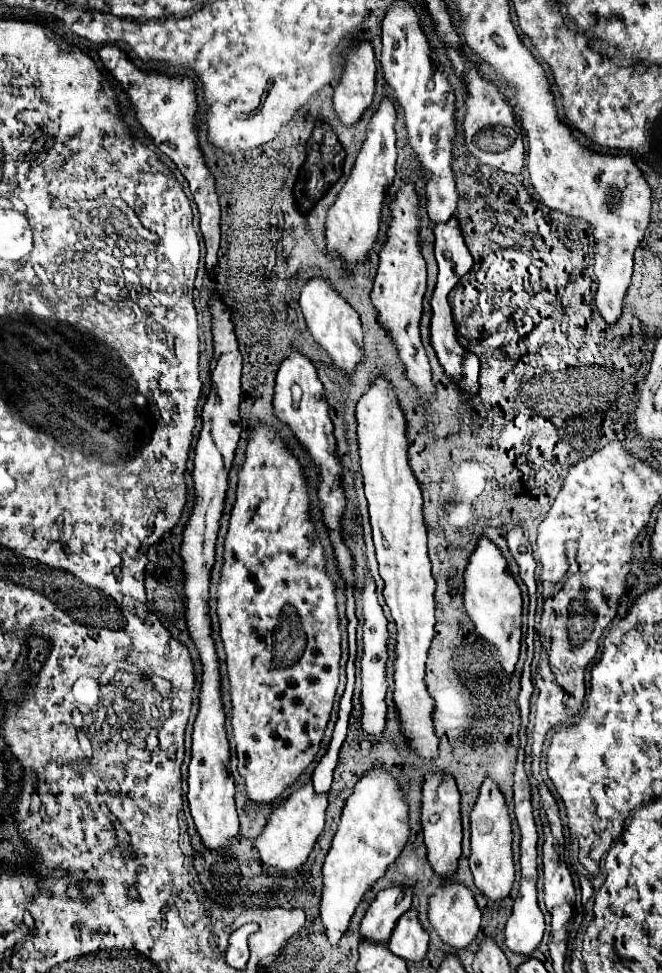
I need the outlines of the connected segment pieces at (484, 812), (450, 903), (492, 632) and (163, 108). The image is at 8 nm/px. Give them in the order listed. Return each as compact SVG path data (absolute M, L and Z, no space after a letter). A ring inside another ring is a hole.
M485 778L477 804L471 810L471 856L469 856L469 866L473 874L473 882L477 890L489 898L491 902L503 900L509 896L513 878L515 878L515 866L513 866L513 852L511 852L511 820L507 812L505 798L501 790Z
M445 884L429 898L429 922L443 944L463 950L479 932L481 912L465 886Z
M481 538L477 550L473 552L469 566L463 574L463 606L469 614L477 634L497 646L497 652L501 656L501 666L505 674L515 672L515 664L519 658L519 642L521 642L521 590L513 576L509 574L507 562L501 556L499 548L487 540Z
M103 46L99 50L99 58L103 66L113 74L117 84L125 90L125 94L131 98L131 106L135 110L135 120L143 128L143 132L153 140L157 148L161 148L181 170L181 174L187 178L193 200L199 210L199 228L205 240L207 248L207 270L213 270L217 264L217 250L219 250L219 216L221 208L215 194L215 180L209 168L205 166L203 152L197 146L197 134L195 134L195 86L189 78L181 76L163 76L163 74L149 74L141 72L117 46Z

